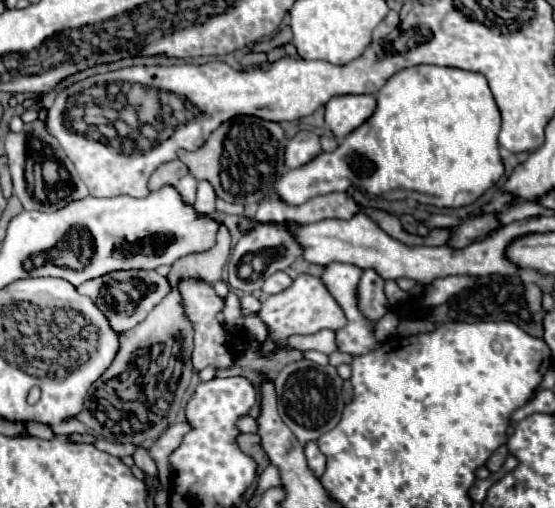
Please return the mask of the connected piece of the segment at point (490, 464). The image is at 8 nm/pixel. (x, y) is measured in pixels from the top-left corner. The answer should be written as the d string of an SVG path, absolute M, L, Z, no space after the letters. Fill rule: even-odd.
M501 445L491 457L489 457L489 461L485 463L487 465L487 469L491 471L491 473L495 473L495 471L499 471L501 469L501 465L503 465L503 461L505 461L505 457L507 457L507 447L505 445Z

